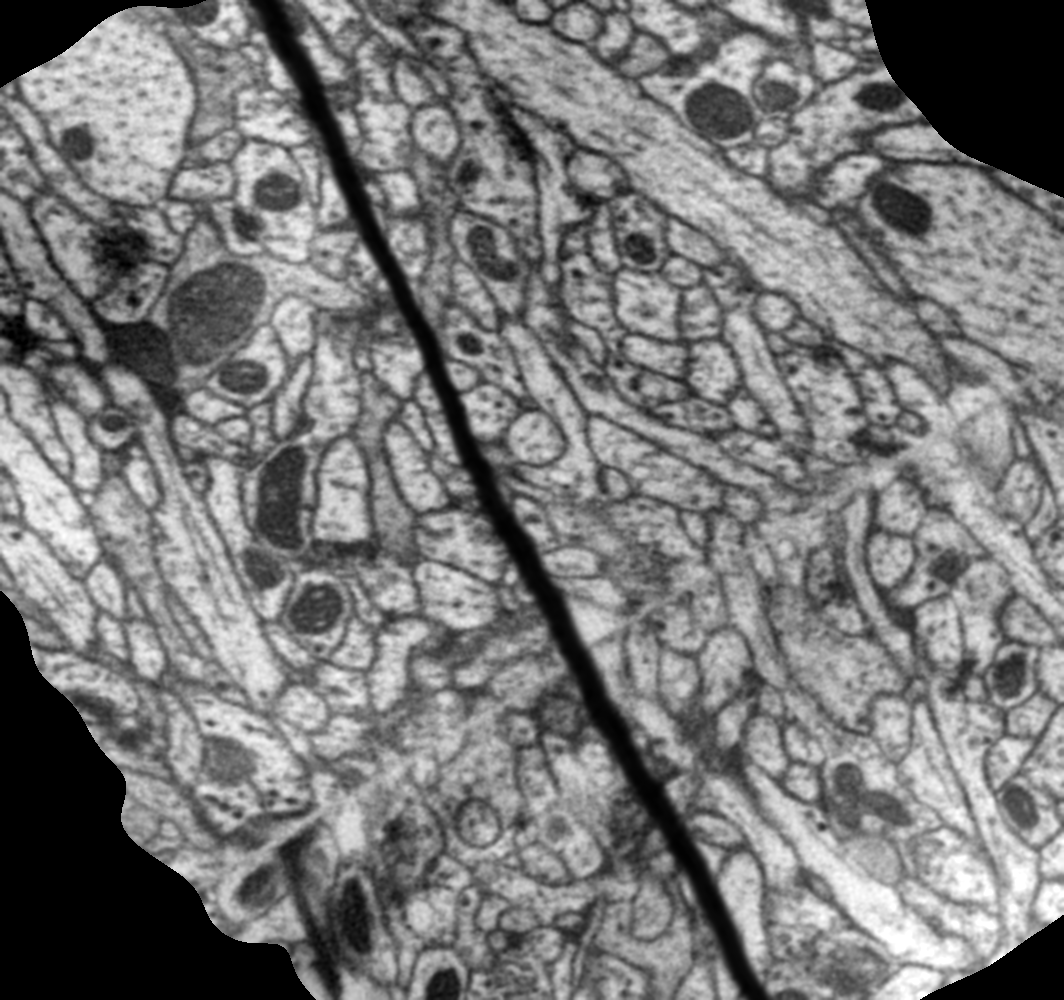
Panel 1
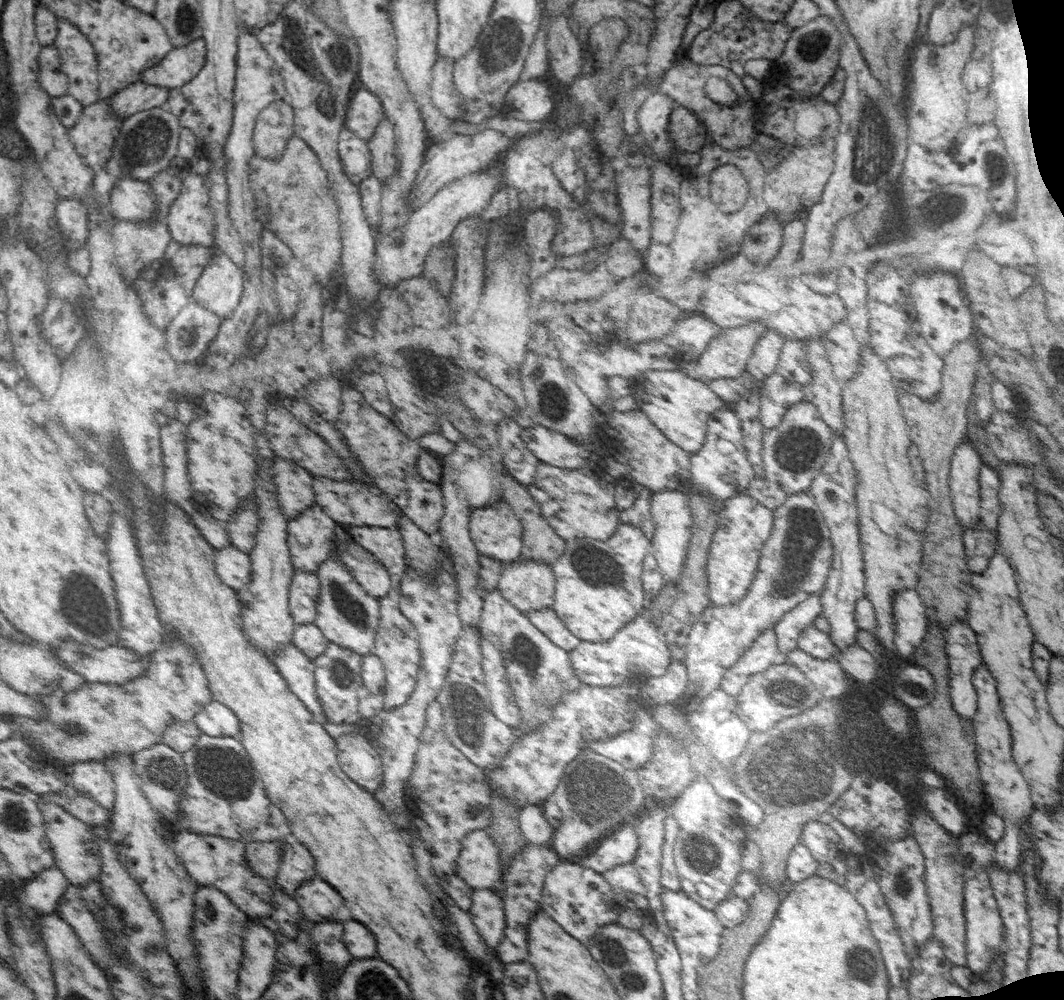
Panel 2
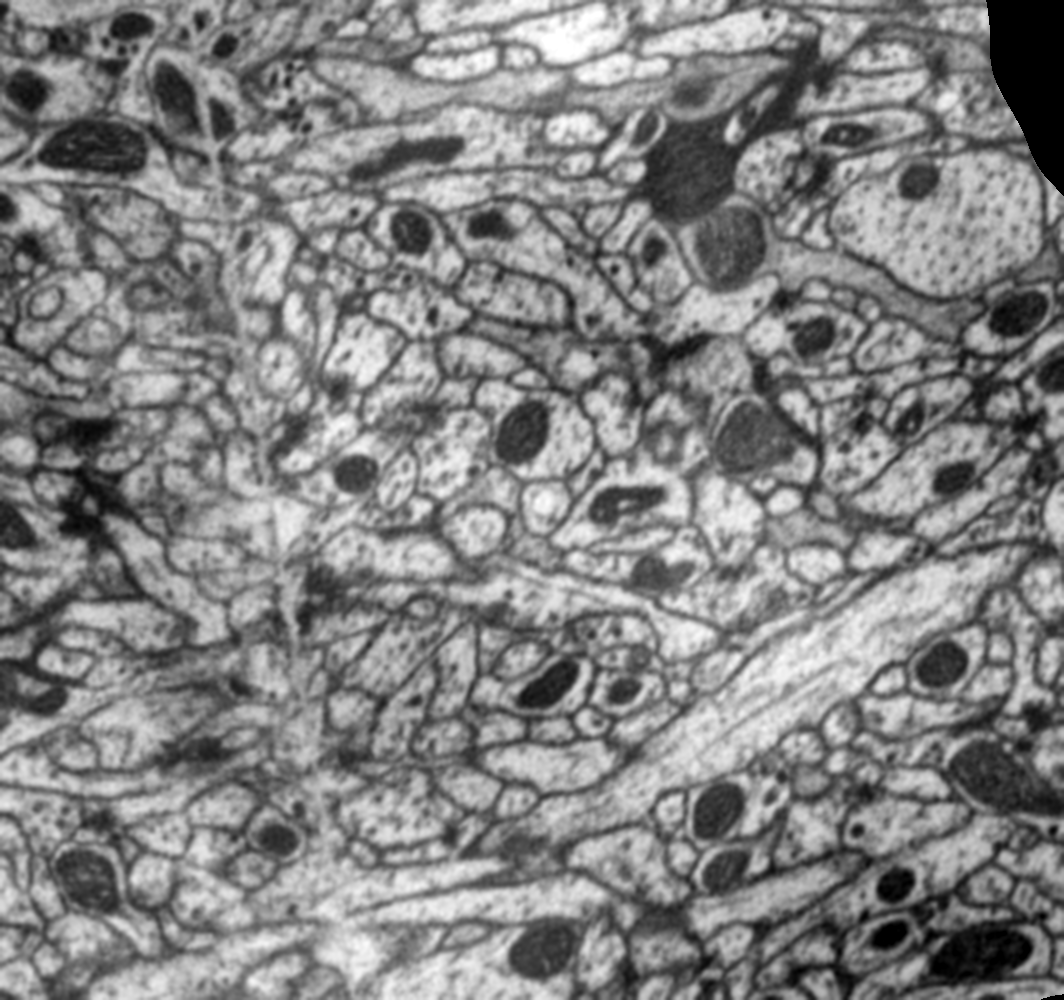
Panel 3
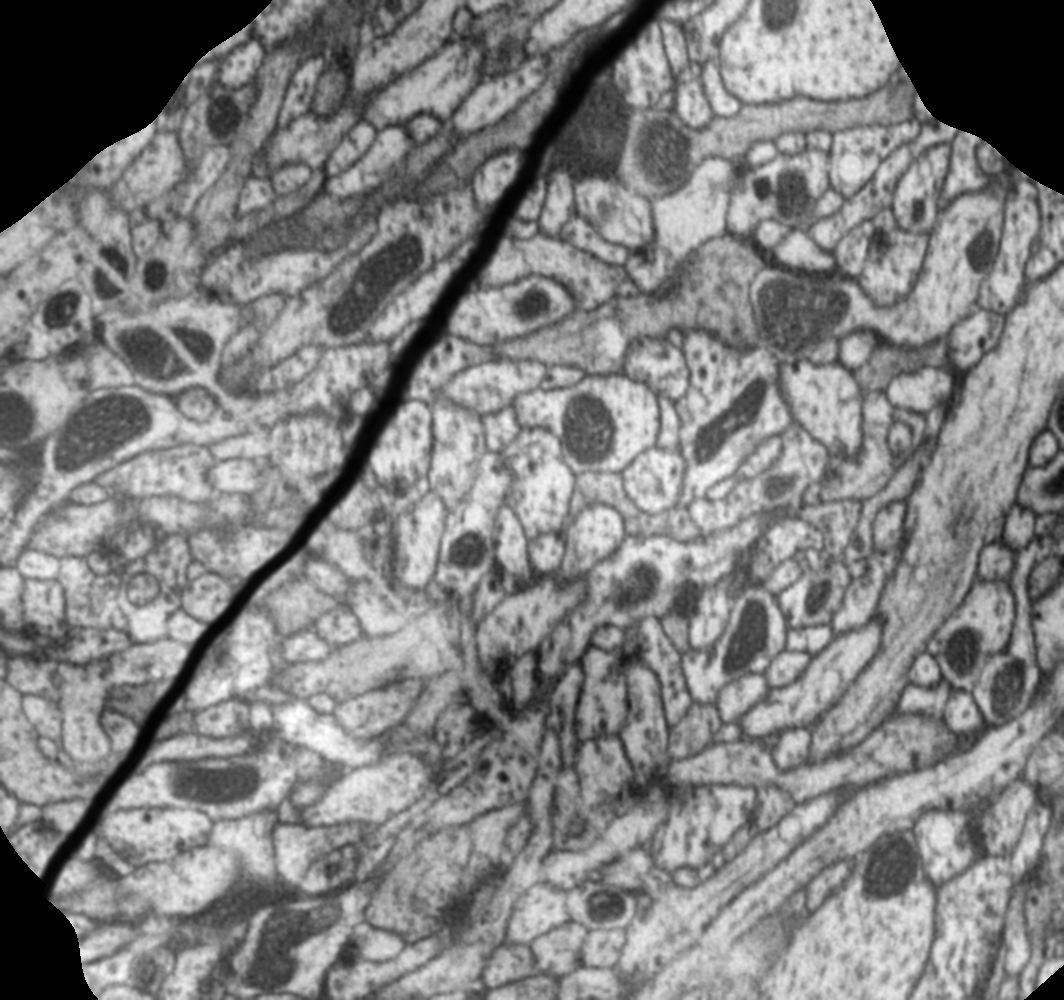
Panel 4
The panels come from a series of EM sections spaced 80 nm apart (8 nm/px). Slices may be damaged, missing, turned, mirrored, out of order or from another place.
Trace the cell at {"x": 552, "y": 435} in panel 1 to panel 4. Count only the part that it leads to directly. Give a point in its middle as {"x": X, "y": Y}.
{"x": 595, "y": 533}

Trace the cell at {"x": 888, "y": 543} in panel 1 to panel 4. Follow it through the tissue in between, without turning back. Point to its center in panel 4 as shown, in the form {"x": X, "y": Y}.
{"x": 540, "y": 909}

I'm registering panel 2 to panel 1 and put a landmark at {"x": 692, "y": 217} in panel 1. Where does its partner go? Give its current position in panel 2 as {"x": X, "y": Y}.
{"x": 281, "y": 683}

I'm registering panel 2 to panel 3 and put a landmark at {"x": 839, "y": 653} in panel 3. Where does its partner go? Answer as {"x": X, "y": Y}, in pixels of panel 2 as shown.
{"x": 384, "y": 890}

